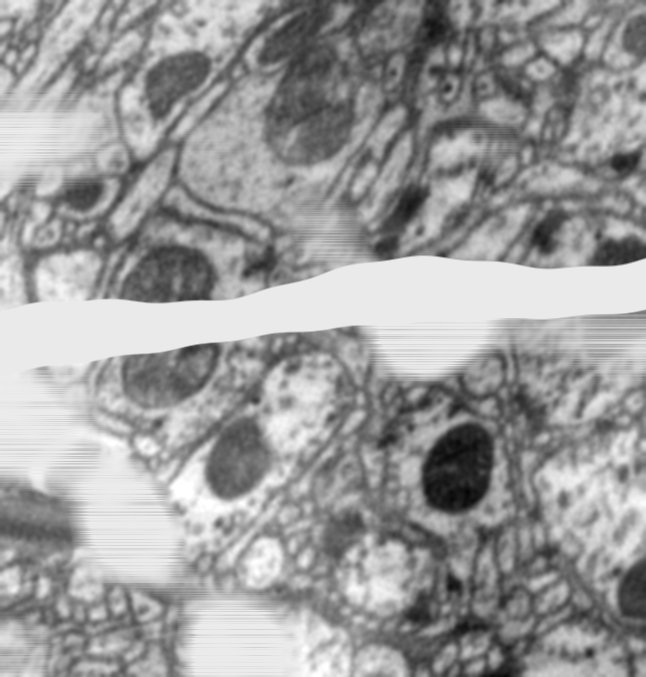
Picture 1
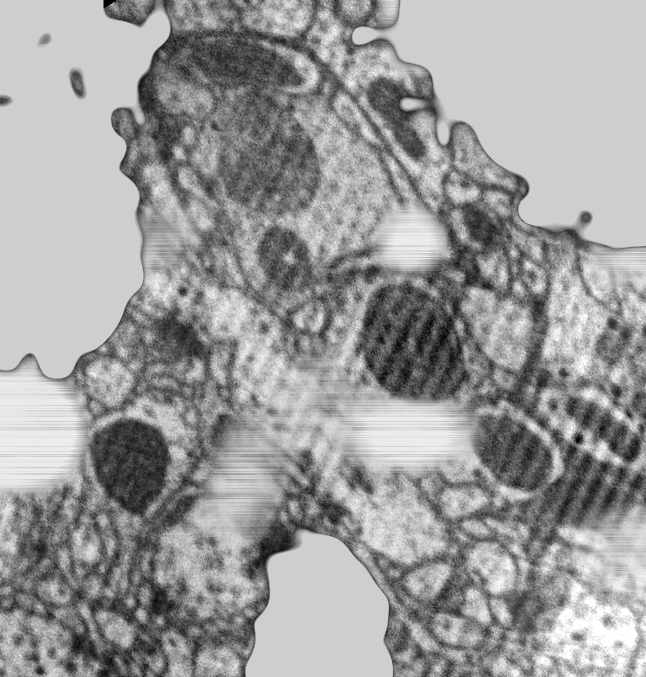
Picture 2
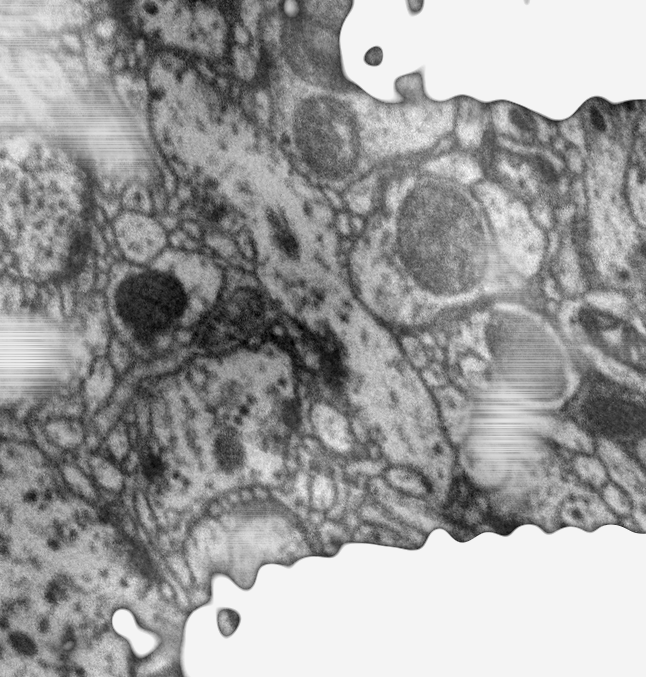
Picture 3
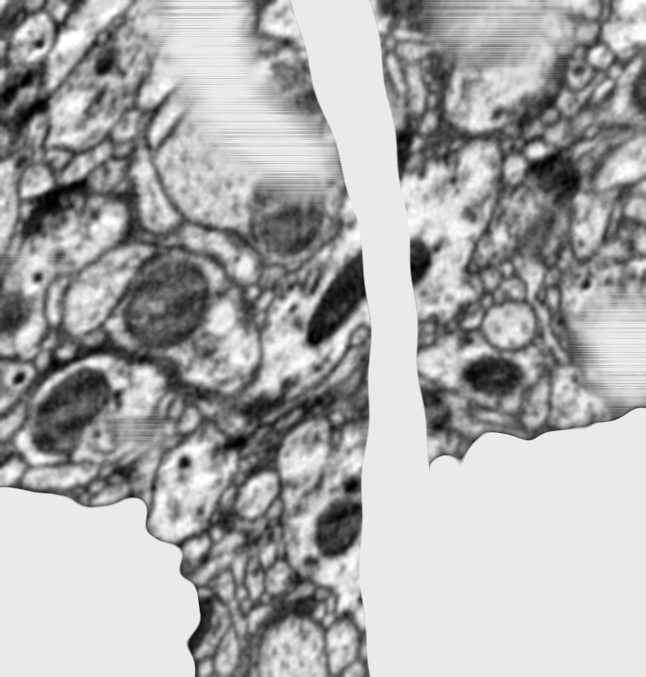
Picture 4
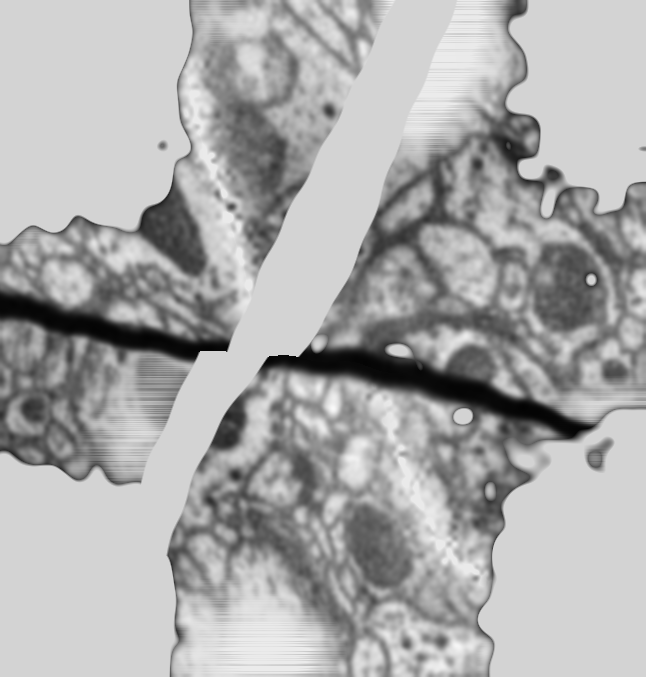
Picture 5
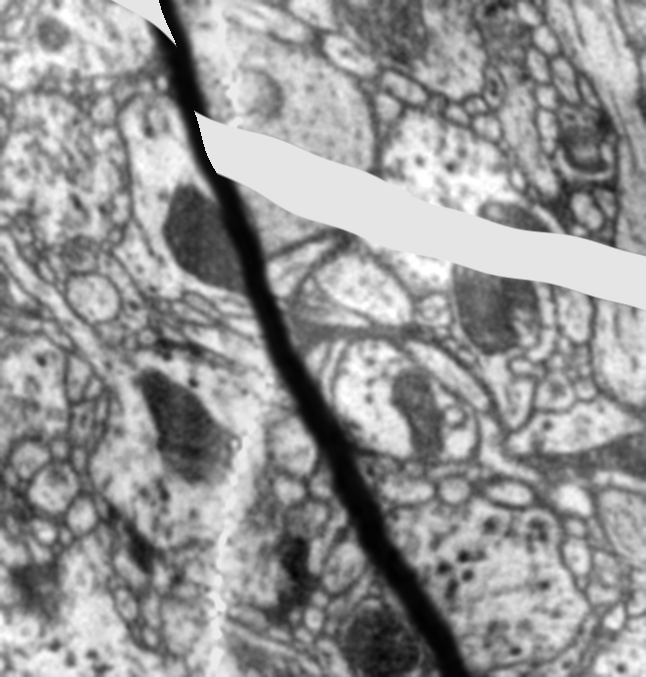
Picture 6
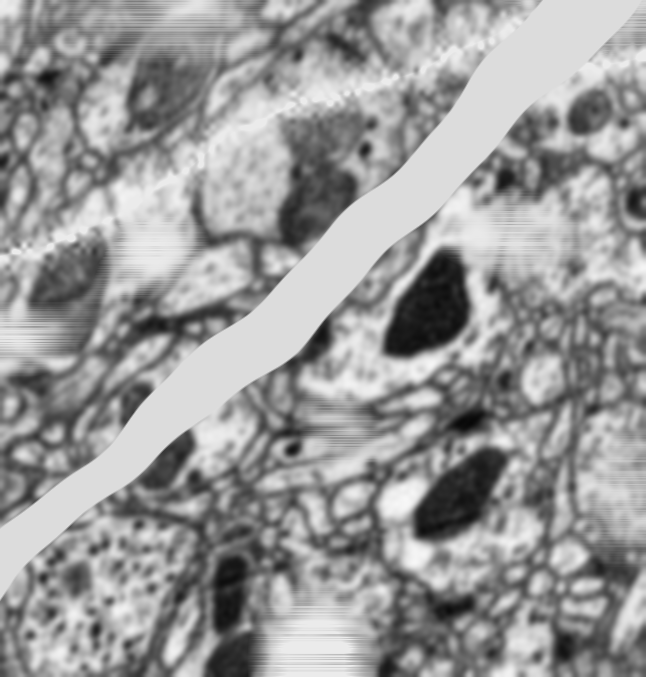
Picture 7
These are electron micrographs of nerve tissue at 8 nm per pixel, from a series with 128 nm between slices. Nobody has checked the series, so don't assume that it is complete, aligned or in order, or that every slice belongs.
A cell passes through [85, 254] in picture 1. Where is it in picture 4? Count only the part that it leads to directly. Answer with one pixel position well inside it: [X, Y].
[91, 298]

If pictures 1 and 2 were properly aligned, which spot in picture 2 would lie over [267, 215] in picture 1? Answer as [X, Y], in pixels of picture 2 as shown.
[308, 252]

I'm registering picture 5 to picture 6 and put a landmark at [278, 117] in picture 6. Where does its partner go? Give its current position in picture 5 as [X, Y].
[289, 100]

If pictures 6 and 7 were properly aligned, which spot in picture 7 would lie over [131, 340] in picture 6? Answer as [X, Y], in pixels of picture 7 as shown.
[509, 414]

